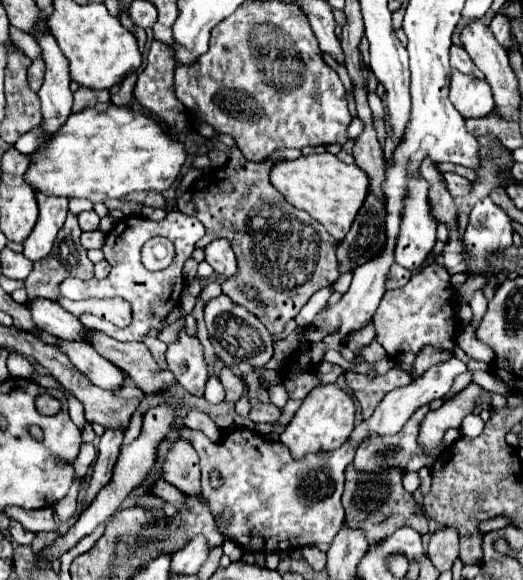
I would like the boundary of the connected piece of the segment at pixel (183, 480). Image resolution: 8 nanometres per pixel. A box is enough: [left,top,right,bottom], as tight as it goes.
[163,436,207,506]

